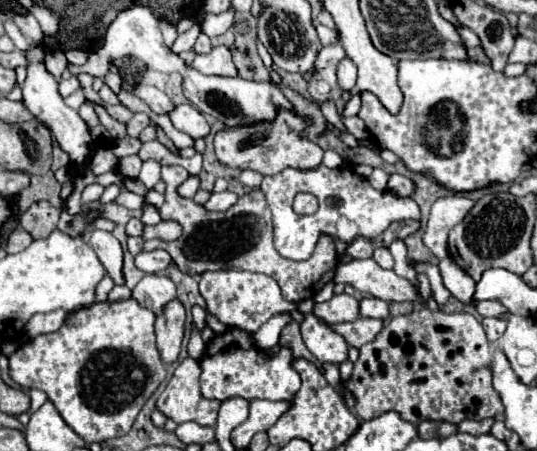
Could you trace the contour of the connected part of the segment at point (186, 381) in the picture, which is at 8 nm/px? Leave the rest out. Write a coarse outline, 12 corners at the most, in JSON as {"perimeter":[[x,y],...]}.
{"perimeter":[[186,357],[156,407],[176,423],[214,427],[220,401],[202,397]]}

